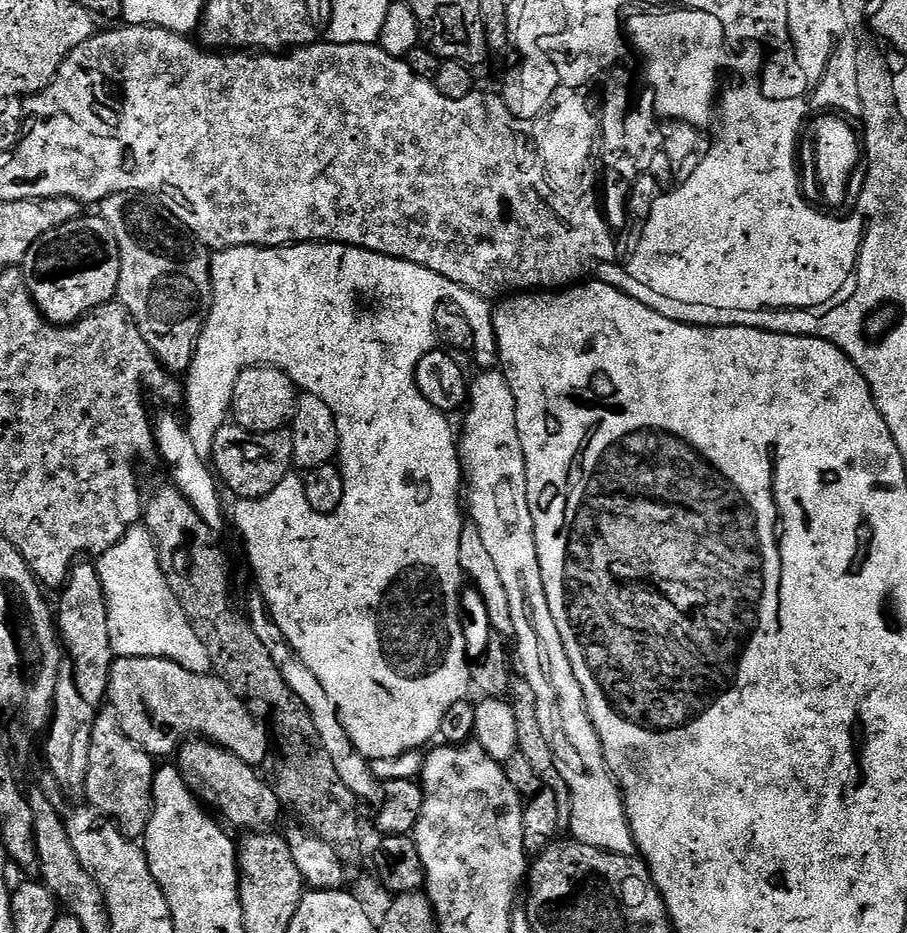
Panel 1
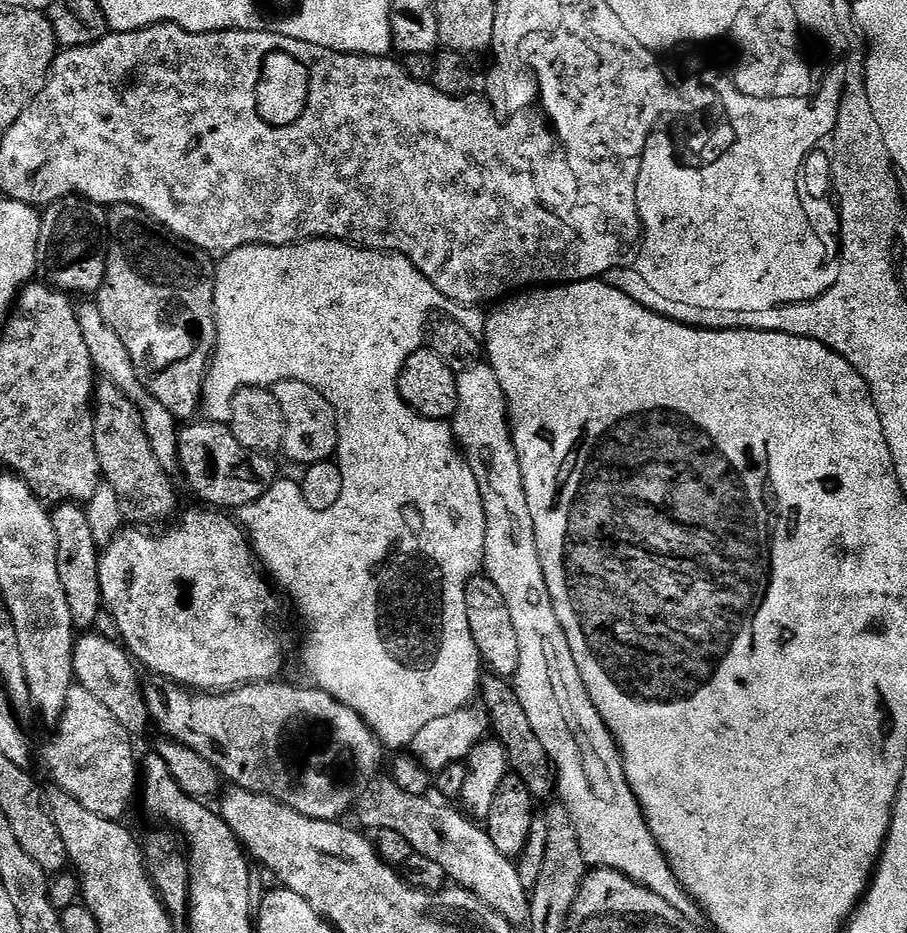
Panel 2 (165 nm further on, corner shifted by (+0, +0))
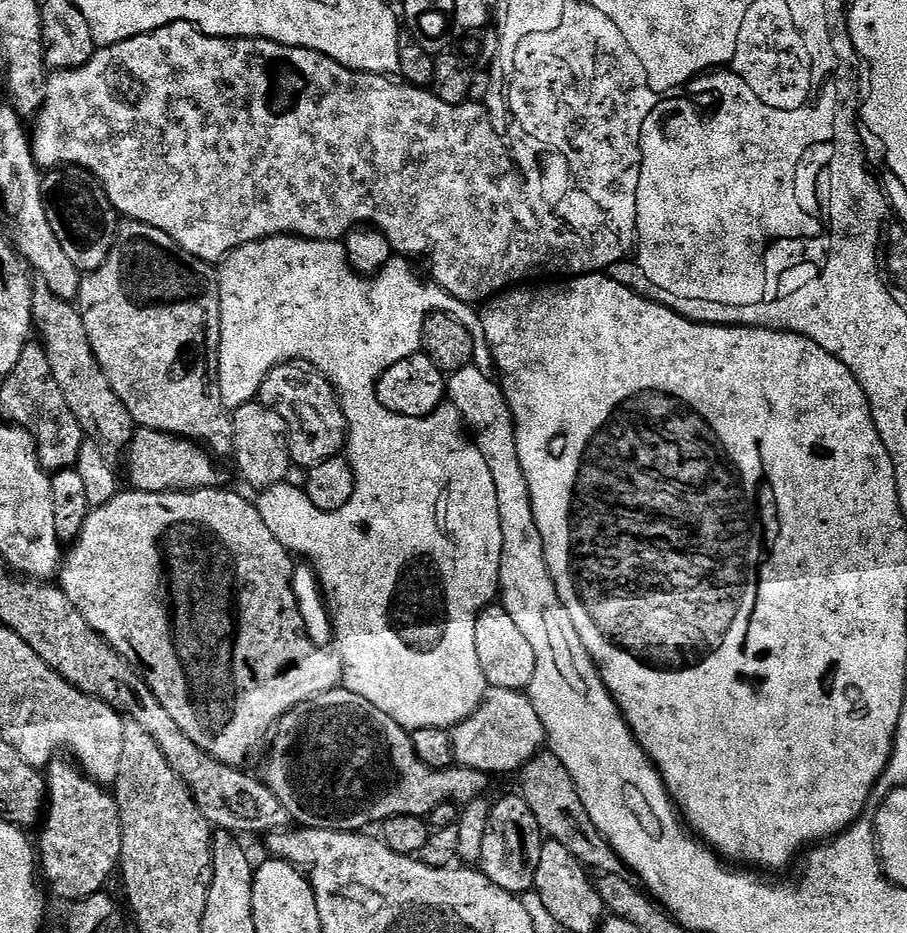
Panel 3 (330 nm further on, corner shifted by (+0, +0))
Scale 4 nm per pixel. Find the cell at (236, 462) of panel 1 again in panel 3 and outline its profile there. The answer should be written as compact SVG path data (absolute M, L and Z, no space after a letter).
M137 427L126 449L128 456L128 480L137 492L197 492L203 488L219 488L225 483L224 472L219 468L217 457L194 440L171 436L165 432L151 432L149 428Z

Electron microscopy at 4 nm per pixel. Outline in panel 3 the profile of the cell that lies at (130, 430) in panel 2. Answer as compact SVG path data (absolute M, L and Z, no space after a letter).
M33 287L32 323L38 333L39 343L43 344L46 350L52 382L58 386L58 390L62 390L66 406L70 406L70 414L78 418L84 428L85 437L91 443L97 444L105 456L115 458L119 452L121 455L127 449L138 425L130 410L122 406L122 398L114 394L110 378L106 378L98 358L94 358L90 338L86 338L86 326L82 326L79 307L75 303L58 298L58 294L48 288Z

